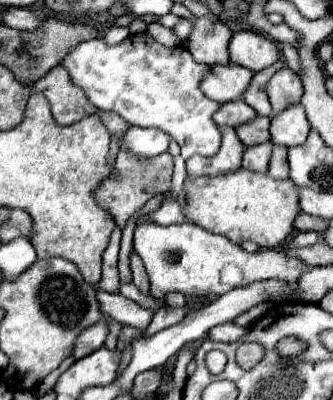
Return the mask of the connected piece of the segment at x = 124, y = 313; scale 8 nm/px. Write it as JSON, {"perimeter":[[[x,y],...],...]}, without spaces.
{"perimeter":[[[97,289],[97,299],[101,303],[101,311],[103,315],[109,315],[117,321],[123,321],[125,325],[131,325],[135,329],[147,329],[151,319],[153,319],[153,311],[143,309],[141,305],[137,305],[135,301],[129,301],[123,295],[113,295],[113,293],[103,293]]]}

